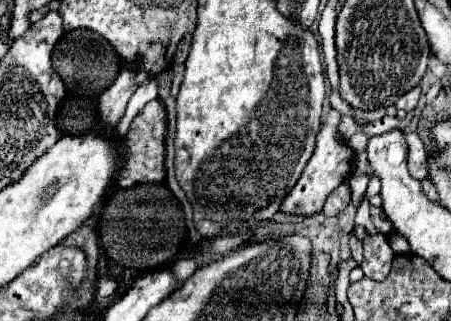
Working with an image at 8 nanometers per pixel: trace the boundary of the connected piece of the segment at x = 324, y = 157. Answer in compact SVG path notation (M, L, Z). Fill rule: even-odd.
M331 110L325 116L325 122L317 134L317 148L307 164L307 168L303 170L299 182L295 184L295 188L287 194L287 198L281 204L283 212L289 214L303 214L303 216L311 216L315 212L319 212L327 200L327 196L343 182L345 176L349 176L355 168L355 154L353 150L347 146L347 142L341 138L341 134L337 132L337 124L339 124L339 112Z

